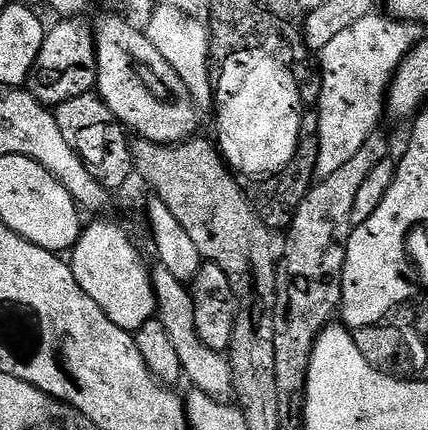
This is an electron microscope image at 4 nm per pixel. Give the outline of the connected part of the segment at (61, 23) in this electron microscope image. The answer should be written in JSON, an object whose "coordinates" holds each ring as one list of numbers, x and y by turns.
{"coordinates":[[60,19,44,34,42,51,26,82,26,91,45,107,55,107,83,93,92,93,96,83,96,39,84,19]]}

